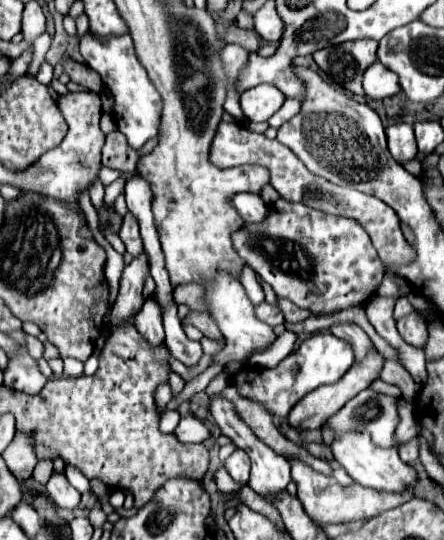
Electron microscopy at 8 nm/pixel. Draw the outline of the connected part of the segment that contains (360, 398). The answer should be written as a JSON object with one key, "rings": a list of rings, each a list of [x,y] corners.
{"rings":[[[362,390],[332,418],[328,418],[326,426],[334,432],[334,438],[344,432],[370,432],[372,442],[384,448],[396,444],[394,430],[398,422],[396,398],[374,390]]]}

